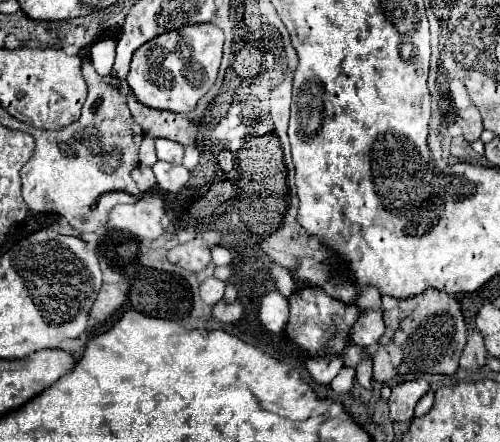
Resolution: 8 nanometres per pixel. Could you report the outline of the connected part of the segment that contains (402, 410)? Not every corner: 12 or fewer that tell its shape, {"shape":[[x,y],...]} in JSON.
{"shape":[[422,378],[392,388],[390,418],[408,422],[430,384]]}

